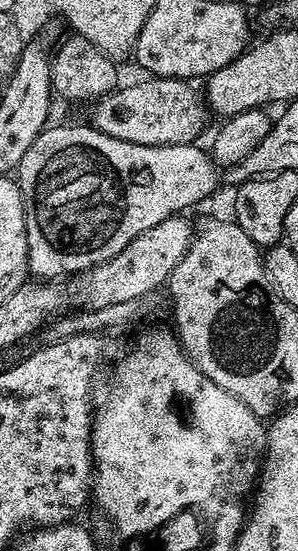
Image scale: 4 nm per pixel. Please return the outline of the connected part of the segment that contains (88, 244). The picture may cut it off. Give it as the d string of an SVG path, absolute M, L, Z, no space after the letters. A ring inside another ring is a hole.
M86 124L86 126L53 126L51 125L36 136L32 148L28 148L28 152L24 152L24 160L20 160L16 171L16 181L26 205L29 273L35 279L58 280L63 276L74 276L79 272L85 272L91 266L99 266L101 262L107 262L112 256L119 254L129 242L136 240L136 236L140 236L145 230L151 230L156 224L181 215L188 206L194 206L197 202L204 201L213 192L214 185L218 182L217 172L219 173L219 171L216 169L216 163L203 147L201 150L201 145L194 144L189 148L184 144L145 146L108 136L104 132L94 129L90 124Z

